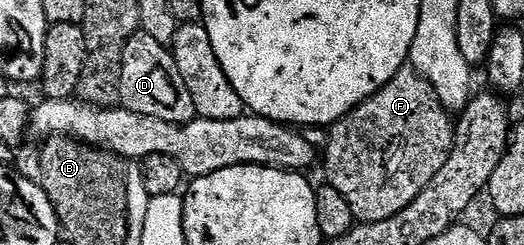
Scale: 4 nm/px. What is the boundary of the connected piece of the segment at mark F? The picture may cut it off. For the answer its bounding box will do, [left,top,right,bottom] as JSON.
[322,66,454,224]

